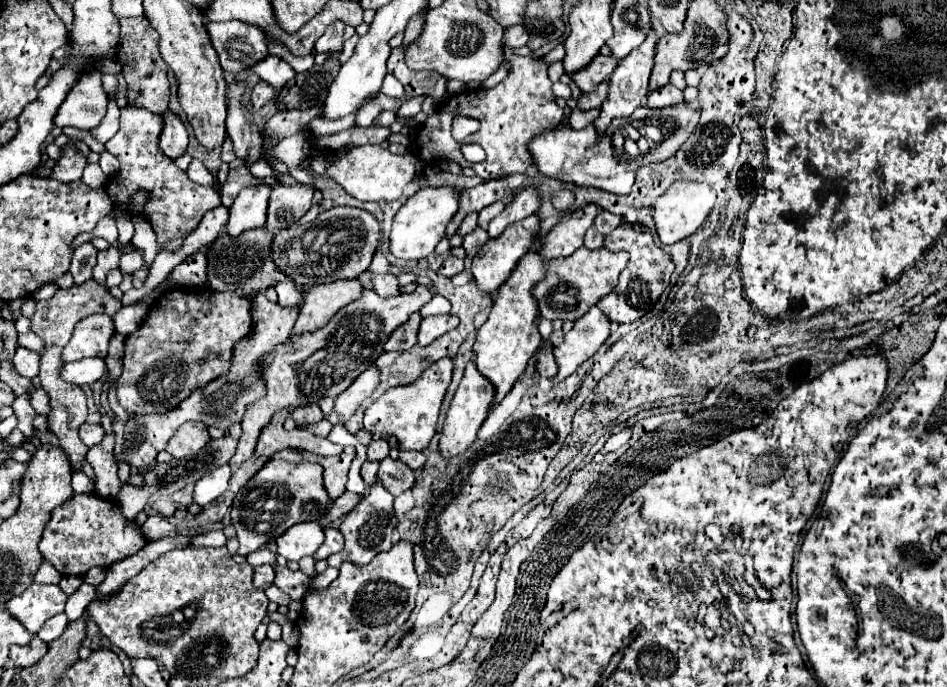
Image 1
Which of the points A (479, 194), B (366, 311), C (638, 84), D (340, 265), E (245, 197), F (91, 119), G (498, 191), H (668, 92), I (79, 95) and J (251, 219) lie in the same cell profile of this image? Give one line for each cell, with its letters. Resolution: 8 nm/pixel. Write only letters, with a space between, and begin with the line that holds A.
A G
B
C
D
E J
F I
H

